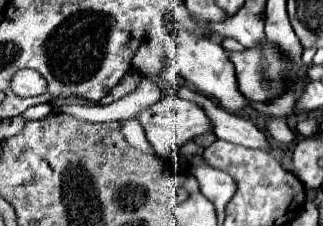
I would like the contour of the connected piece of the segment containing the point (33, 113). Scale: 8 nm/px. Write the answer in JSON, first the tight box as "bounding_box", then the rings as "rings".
{"bounding_box":[21,103,51,121],"rings":[[[43,103],[43,105],[35,105],[35,107],[29,107],[21,117],[25,119],[25,121],[35,121],[35,119],[41,119],[41,117],[45,117],[47,113],[51,111],[51,105],[49,103]]]}

